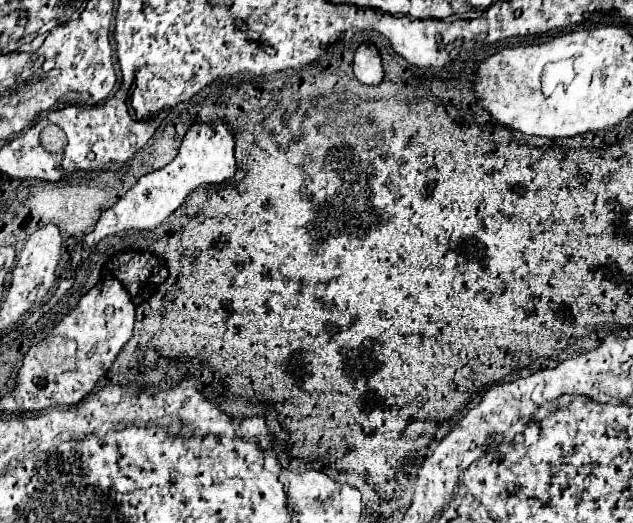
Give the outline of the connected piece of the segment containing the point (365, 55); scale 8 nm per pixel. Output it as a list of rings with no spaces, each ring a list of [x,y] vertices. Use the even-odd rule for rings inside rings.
[[[360,43],[354,61],[352,61],[354,77],[364,85],[378,85],[384,79],[384,69],[380,63],[380,53],[372,43]]]

